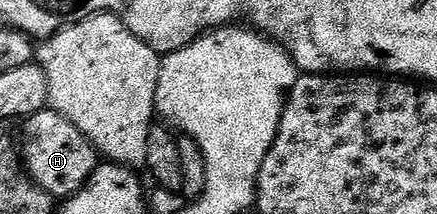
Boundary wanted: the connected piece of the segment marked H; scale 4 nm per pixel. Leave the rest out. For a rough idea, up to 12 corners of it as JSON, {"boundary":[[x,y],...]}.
{"boundary":[[58,112],[22,124],[29,179],[74,196],[99,166],[97,149]]}

